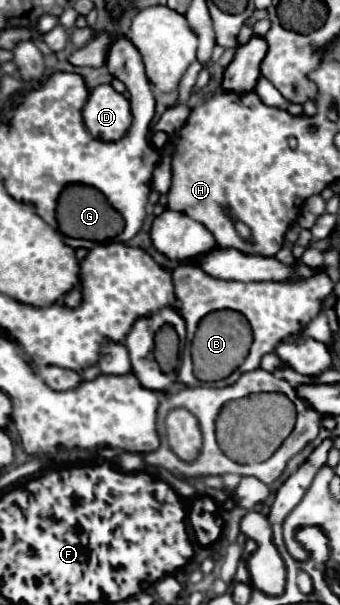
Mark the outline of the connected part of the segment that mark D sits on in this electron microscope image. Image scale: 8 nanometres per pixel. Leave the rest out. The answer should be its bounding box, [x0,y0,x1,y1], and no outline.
[82,85,132,141]

